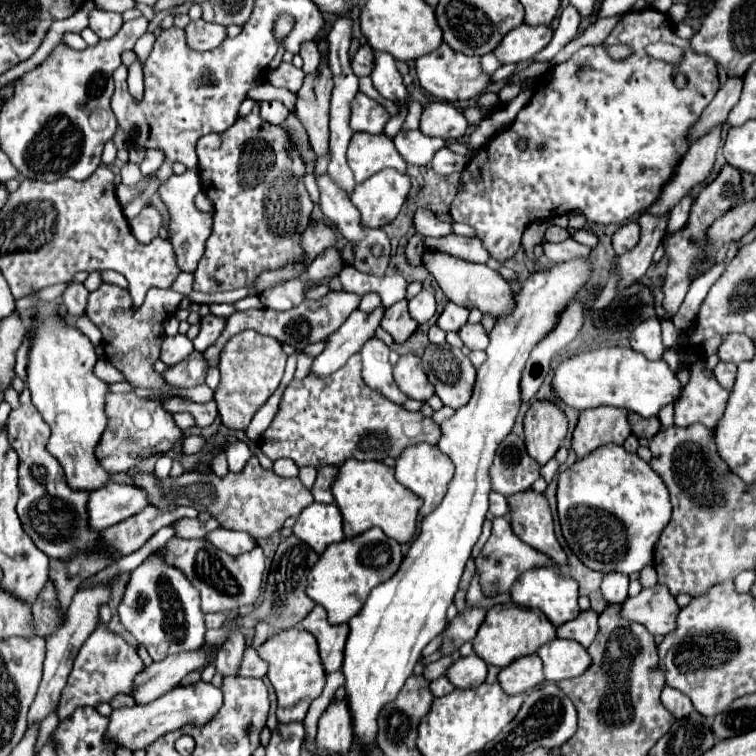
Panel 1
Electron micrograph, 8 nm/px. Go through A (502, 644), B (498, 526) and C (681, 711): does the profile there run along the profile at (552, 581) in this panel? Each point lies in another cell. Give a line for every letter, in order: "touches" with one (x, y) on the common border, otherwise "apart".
A: touches (534, 608)
B: touches (525, 571)
C: apart

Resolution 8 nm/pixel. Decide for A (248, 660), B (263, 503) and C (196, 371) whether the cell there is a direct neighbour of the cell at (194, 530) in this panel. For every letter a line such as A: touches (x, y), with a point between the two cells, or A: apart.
A: apart
B: touches (215, 521)
C: apart

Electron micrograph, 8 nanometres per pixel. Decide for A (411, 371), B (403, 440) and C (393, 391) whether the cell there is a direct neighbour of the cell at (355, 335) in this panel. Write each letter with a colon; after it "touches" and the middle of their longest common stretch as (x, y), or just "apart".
A: apart
B: touches (337, 369)
C: touches (365, 342)

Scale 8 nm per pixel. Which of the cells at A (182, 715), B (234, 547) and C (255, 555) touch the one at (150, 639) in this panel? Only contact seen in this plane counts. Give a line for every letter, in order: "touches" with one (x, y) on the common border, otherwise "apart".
A: apart
B: apart
C: touches (188, 579)

